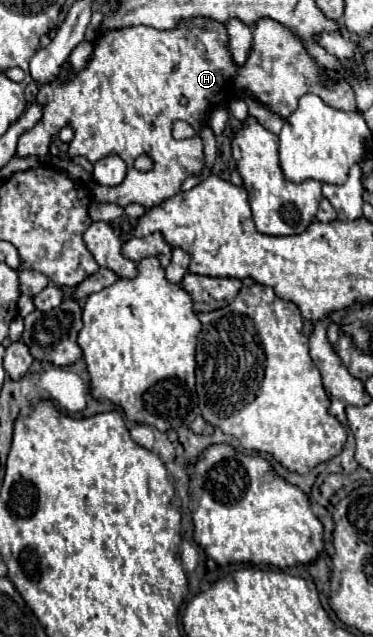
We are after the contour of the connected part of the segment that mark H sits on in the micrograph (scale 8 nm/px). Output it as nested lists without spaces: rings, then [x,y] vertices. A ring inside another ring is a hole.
[[[195,17],[191,21],[181,21],[175,29],[169,29],[169,31],[157,31],[157,29],[145,27],[145,25],[129,27],[123,31],[109,31],[93,43],[91,59],[87,61],[87,65],[81,71],[71,71],[69,63],[65,63],[61,73],[57,75],[57,79],[41,85],[37,103],[43,107],[43,119],[35,127],[31,127],[31,131],[25,131],[19,137],[17,157],[29,157],[29,155],[43,157],[45,145],[51,143],[51,137],[57,135],[63,127],[71,127],[75,131],[75,137],[69,143],[67,152],[69,157],[85,157],[87,161],[95,163],[101,157],[115,153],[115,155],[123,157],[127,163],[127,177],[123,179],[123,183],[117,187],[102,186],[101,199],[97,197],[95,201],[115,203],[119,207],[125,207],[129,203],[139,203],[143,207],[155,207],[155,205],[161,205],[163,201],[171,199],[173,195],[177,195],[181,191],[183,181],[187,177],[201,175],[203,167],[205,167],[203,139],[199,135],[181,139],[181,141],[175,141],[171,137],[171,129],[177,119],[187,121],[199,133],[199,129],[205,121],[207,109],[211,111],[213,107],[221,107],[223,103],[229,103],[229,99],[233,99],[233,97],[237,99],[243,93],[259,99],[259,103],[263,103],[271,113],[279,115],[281,119],[287,119],[287,115],[291,115],[291,111],[295,111],[299,97],[305,93],[311,93],[311,91],[335,109],[357,111],[353,87],[347,81],[339,81],[339,83],[335,83],[335,87],[327,87],[327,83],[319,83],[319,79],[323,79],[323,75],[331,77],[331,71],[325,67],[319,67],[313,61],[313,57],[307,53],[305,43],[293,31],[287,31],[287,27],[283,27],[281,23],[275,23],[273,19],[259,19],[259,23],[255,23],[253,47],[247,55],[247,61],[241,67],[231,57],[227,27],[223,23],[215,23],[213,19]],[[179,95],[185,95],[189,103],[181,105]],[[139,155],[147,155],[153,161],[153,167],[145,173],[137,171],[133,167],[133,161]]]

